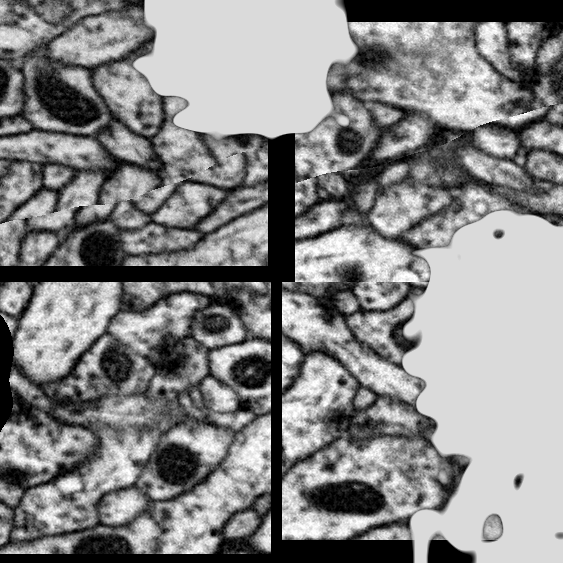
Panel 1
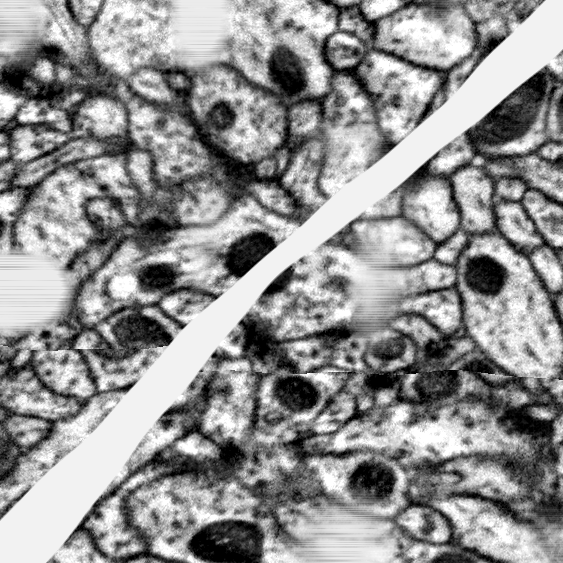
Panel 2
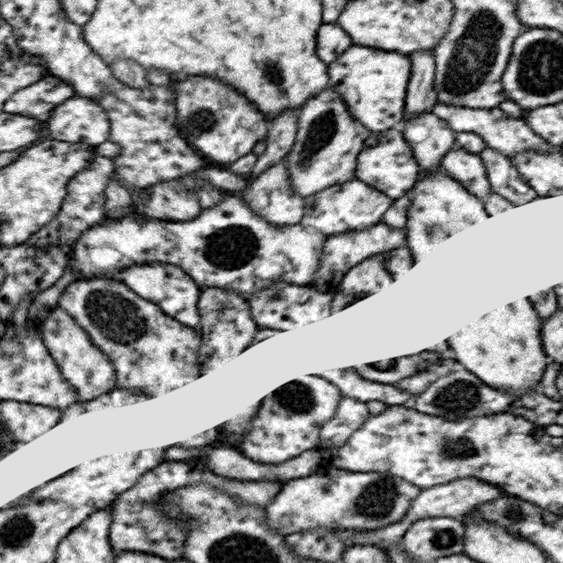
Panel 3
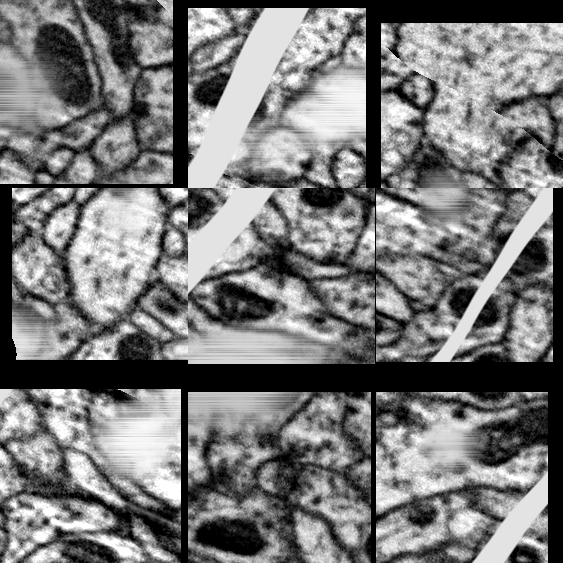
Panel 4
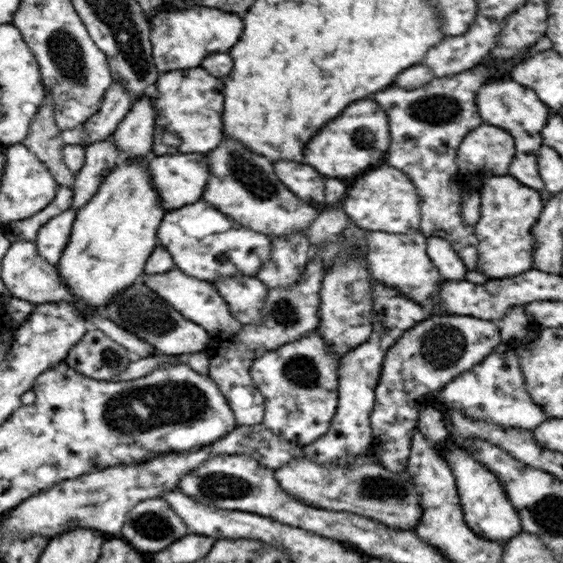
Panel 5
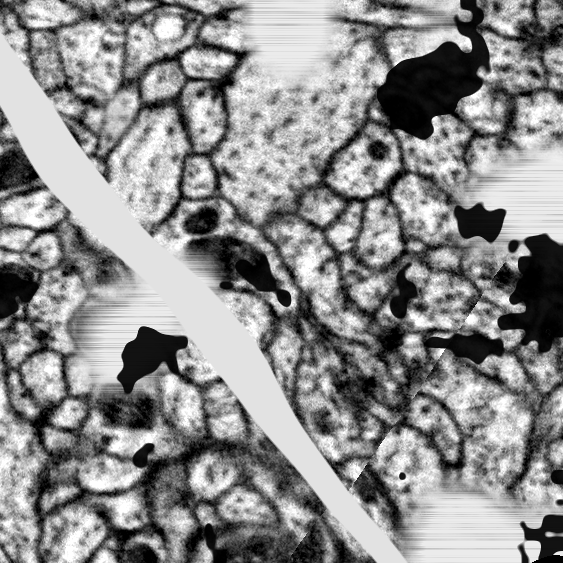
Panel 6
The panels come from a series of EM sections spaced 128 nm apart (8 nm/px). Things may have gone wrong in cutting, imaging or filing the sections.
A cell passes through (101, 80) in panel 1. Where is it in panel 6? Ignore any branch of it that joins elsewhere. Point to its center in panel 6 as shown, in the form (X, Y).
(201, 103)

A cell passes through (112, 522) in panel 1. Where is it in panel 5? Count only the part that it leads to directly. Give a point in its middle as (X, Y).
(152, 526)

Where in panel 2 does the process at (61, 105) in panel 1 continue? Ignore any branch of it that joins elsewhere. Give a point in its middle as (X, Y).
(506, 120)

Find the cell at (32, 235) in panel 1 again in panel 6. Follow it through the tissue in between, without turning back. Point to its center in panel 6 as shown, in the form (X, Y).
(43, 255)

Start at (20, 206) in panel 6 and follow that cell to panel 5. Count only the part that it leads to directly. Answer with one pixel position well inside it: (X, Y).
(28, 187)

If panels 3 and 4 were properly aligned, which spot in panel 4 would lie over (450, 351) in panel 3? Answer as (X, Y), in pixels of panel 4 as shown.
(146, 304)

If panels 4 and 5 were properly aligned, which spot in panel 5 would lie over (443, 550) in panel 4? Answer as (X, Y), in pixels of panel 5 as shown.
(78, 531)

